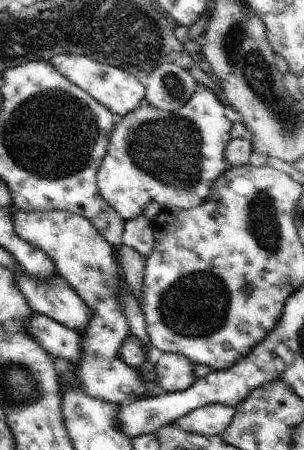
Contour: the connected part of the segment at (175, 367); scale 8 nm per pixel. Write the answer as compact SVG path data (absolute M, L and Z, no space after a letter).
M164 353L155 364L152 379L167 393L182 392L198 380L195 364L178 353Z

